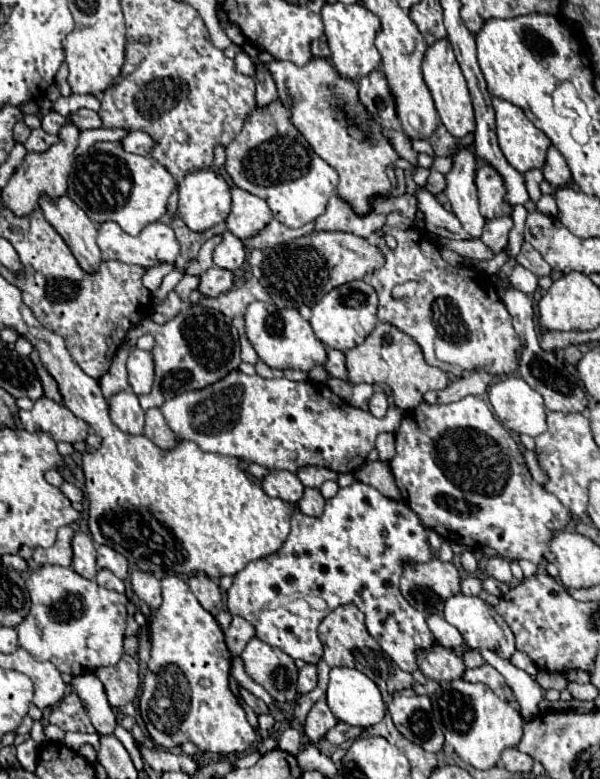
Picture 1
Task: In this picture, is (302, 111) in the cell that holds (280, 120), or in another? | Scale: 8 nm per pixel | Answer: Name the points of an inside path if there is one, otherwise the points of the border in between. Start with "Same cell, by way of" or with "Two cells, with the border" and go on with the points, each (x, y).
Two cells, with the border (278, 96), (283, 103), (290, 106), (293, 125), (307, 139), (313, 151), (337, 171), (338, 183)

